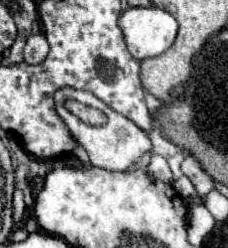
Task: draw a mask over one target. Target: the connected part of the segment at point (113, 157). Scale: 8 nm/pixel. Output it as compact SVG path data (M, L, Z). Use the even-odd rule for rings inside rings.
M68 87L60 89L56 93L56 111L66 121L66 125L72 131L72 135L76 137L76 141L88 151L92 165L96 165L100 169L106 169L106 171L128 171L132 165L138 165L138 161L142 161L142 157L146 153L152 153L152 141L150 141L150 137L136 123L132 123L124 115L112 111L106 103L102 103L98 97L94 97L88 91L76 91L76 89L68 89ZM68 99L74 99L74 101L80 101L84 105L90 105L90 107L96 107L96 109L104 111L106 117L108 117L108 123L102 125L102 127L92 127L92 125L82 123L76 115L72 115L64 107L64 101L68 101Z

